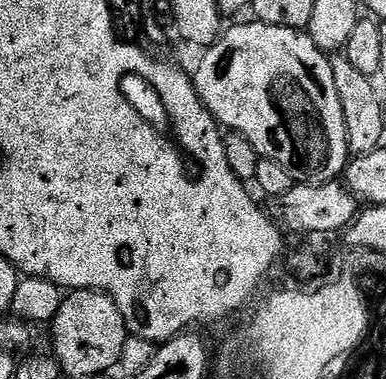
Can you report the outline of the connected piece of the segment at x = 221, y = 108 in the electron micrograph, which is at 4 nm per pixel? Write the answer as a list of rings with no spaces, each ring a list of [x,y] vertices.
[[[251,21],[245,26],[229,25],[219,40],[203,51],[204,59],[194,77],[194,89],[200,94],[202,105],[225,131],[246,136],[261,158],[282,164],[293,183],[317,186],[337,181],[348,169],[350,151],[346,116],[342,116],[342,100],[338,100],[338,88],[334,88],[329,55],[319,50],[303,30]]]

